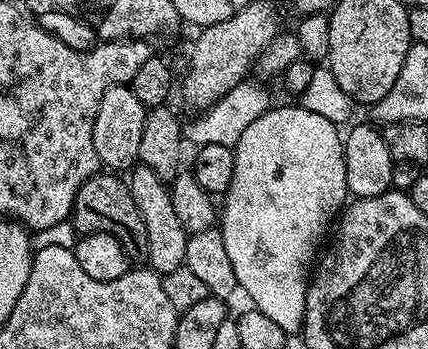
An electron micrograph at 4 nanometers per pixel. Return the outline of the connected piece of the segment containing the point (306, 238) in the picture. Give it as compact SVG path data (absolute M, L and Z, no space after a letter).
M272 106L254 118L246 130L242 130L242 138L238 138L232 154L232 181L228 184L228 197L224 204L222 200L218 227L222 238L226 238L226 251L234 266L234 278L239 291L252 299L251 307L268 315L273 322L278 322L284 332L299 333L304 326L310 273L318 256L316 243L327 230L328 223L330 228L337 219L350 196L346 186L341 129L322 118L322 114L314 114L314 110L306 110L302 106Z

